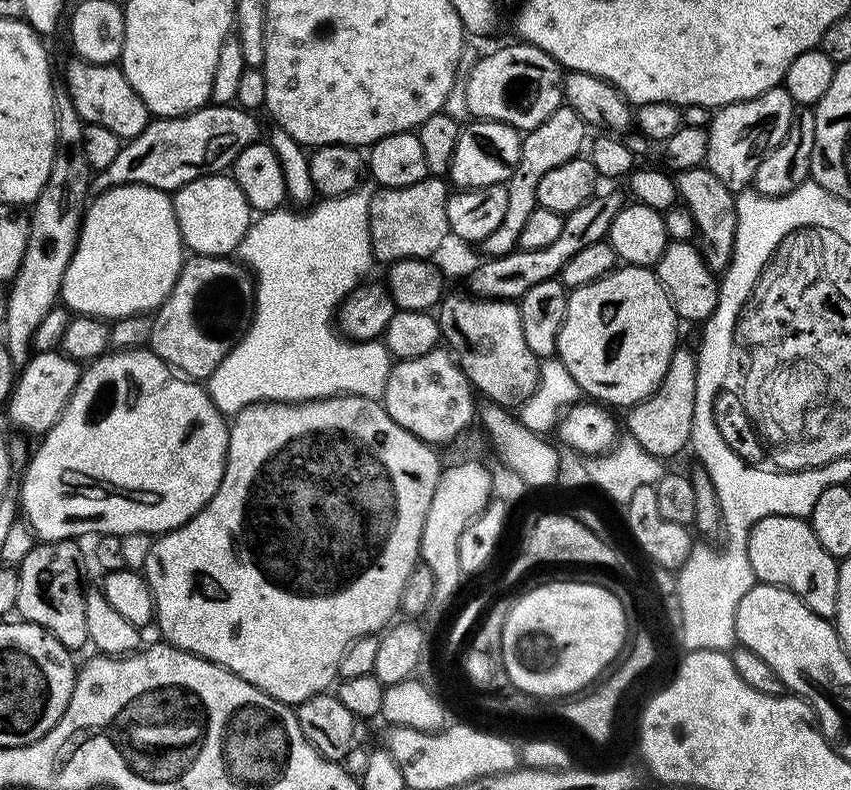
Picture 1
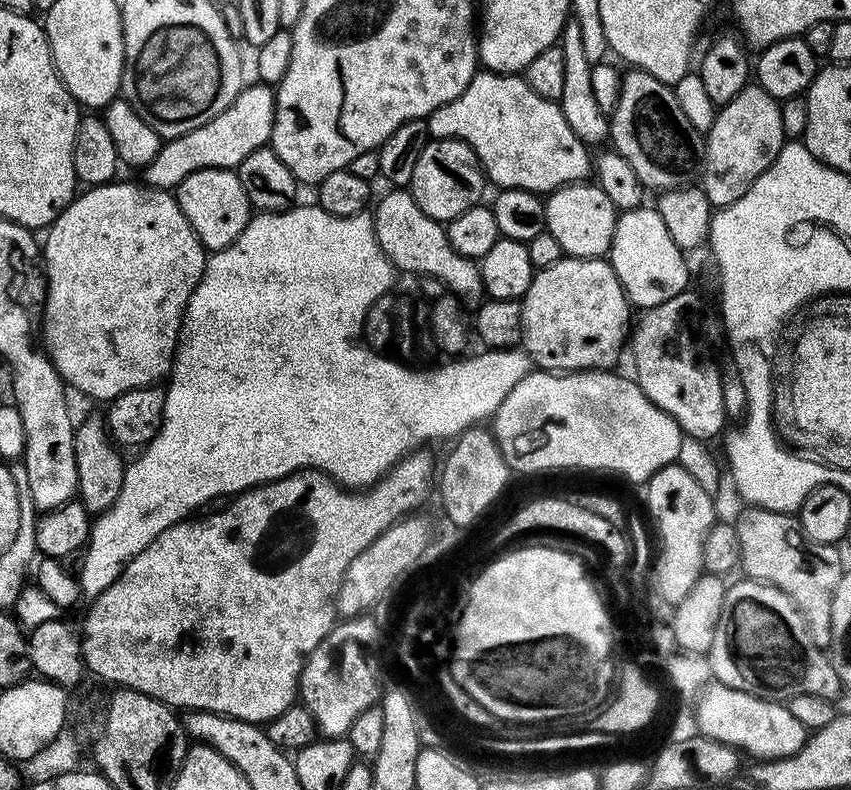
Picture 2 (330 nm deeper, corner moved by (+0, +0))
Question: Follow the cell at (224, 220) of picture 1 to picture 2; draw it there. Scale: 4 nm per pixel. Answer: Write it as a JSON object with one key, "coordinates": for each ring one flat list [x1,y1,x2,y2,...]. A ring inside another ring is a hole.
{"coordinates":[[207,168,190,174,190,178,183,180,180,187,175,189,174,195,194,234,209,253,233,244,254,212,246,198,246,190,242,190,239,175,227,168]]}

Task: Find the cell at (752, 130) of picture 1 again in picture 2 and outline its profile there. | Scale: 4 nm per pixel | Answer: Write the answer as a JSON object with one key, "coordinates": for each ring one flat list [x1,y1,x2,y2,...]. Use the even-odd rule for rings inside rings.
{"coordinates":[[749,82,730,102,719,105,714,126,706,134,702,161,702,187,713,209,738,202,784,147,780,106,781,101,755,82]]}

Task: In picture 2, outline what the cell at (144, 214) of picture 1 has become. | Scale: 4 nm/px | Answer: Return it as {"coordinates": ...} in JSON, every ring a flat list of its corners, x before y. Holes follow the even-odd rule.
{"coordinates":[[143,183,97,184,81,191,76,199,64,209,64,213,47,229,48,237,42,240,42,268,46,273,46,320,52,323,52,352,50,359,56,366,60,379,69,389,77,388,84,396,110,402,118,394,131,388,146,388,163,381,171,373,172,361,176,359,176,349,182,339,182,329,189,315,188,303,192,301,194,290,202,278,206,249,194,234,186,214,182,214,180,202,171,191,150,188]]}

